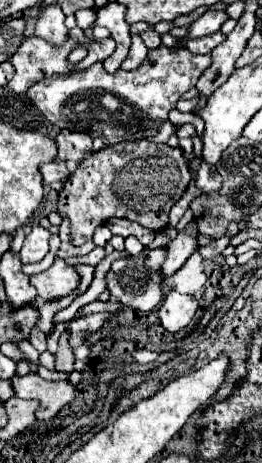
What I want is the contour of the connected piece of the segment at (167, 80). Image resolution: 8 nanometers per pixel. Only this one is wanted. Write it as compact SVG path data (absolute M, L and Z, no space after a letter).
M159 46L149 52L147 62L137 70L107 74L103 64L97 62L87 70L71 74L71 78L45 78L31 86L27 96L41 110L41 114L57 128L71 132L87 132L91 138L101 136L105 146L123 140L143 140L157 134L159 124L169 120L169 112L177 100L197 84L203 70L211 64L211 54L199 56L185 46L167 48Z

